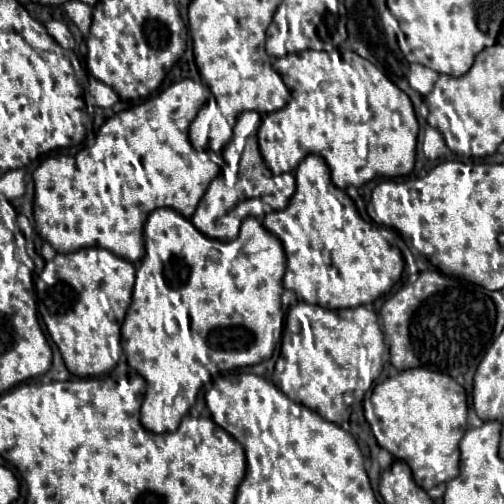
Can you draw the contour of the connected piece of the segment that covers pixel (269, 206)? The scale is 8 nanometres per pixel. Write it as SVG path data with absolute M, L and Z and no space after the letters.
M245 111L243 115L239 115L239 119L233 127L233 139L223 149L224 163L219 177L215 177L211 181L207 193L203 195L203 199L197 205L197 211L191 217L191 223L195 223L195 227L211 239L223 239L223 241L235 239L237 233L239 233L241 223L246 217L262 217L271 211L283 210L295 193L296 180L292 173L267 177L271 185L265 183L263 187L255 187L247 177L243 177L239 173L239 163L241 163L241 155L247 147L247 139L251 139L251 135L257 137L260 123L261 116L255 111Z

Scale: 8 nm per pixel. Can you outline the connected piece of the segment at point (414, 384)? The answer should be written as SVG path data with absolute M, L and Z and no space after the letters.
M421 367L401 371L375 385L371 402L374 409L364 409L364 416L377 443L411 467L419 487L429 491L459 475L459 439L467 423L467 397L449 375Z

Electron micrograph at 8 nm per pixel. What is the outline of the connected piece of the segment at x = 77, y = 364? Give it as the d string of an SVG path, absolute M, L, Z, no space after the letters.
M101 247L79 249L46 262L35 283L37 309L73 375L97 377L109 373L117 364L122 354L121 325L133 283L135 267Z

